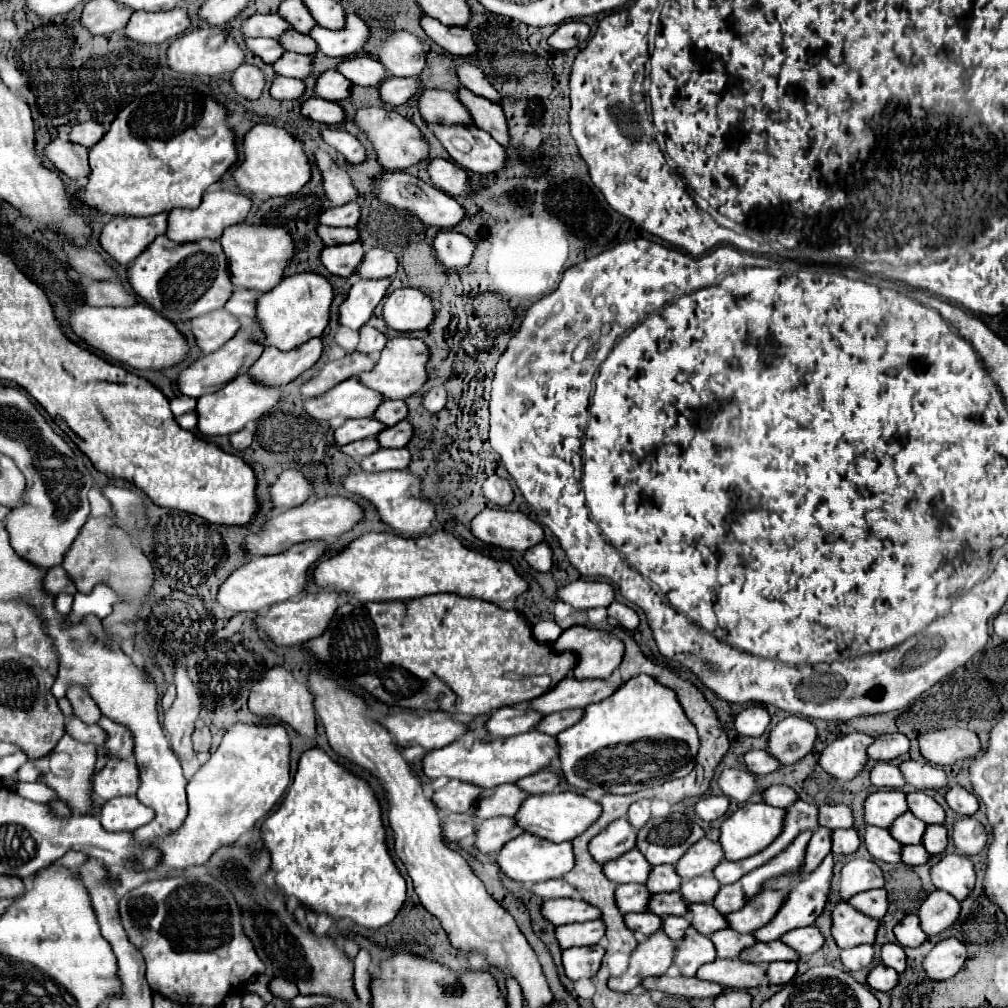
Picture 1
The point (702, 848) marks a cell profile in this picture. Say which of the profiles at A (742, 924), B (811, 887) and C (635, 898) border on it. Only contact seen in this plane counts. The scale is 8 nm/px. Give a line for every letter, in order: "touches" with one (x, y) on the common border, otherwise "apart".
A: apart
B: apart
C: apart

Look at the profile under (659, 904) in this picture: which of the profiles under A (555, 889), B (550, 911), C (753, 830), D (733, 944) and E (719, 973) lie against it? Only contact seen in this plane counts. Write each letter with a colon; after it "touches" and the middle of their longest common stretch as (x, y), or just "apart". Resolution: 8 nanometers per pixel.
A: apart
B: apart
C: apart
D: apart
E: apart

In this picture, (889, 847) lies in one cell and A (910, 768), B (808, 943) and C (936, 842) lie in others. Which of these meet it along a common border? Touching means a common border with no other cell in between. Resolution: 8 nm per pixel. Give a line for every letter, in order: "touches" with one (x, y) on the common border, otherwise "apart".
A: apart
B: apart
C: apart

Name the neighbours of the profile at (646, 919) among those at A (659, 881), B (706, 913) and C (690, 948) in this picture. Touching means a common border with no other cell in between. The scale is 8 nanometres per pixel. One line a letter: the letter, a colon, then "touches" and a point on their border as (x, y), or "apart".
A: apart
B: apart
C: apart

